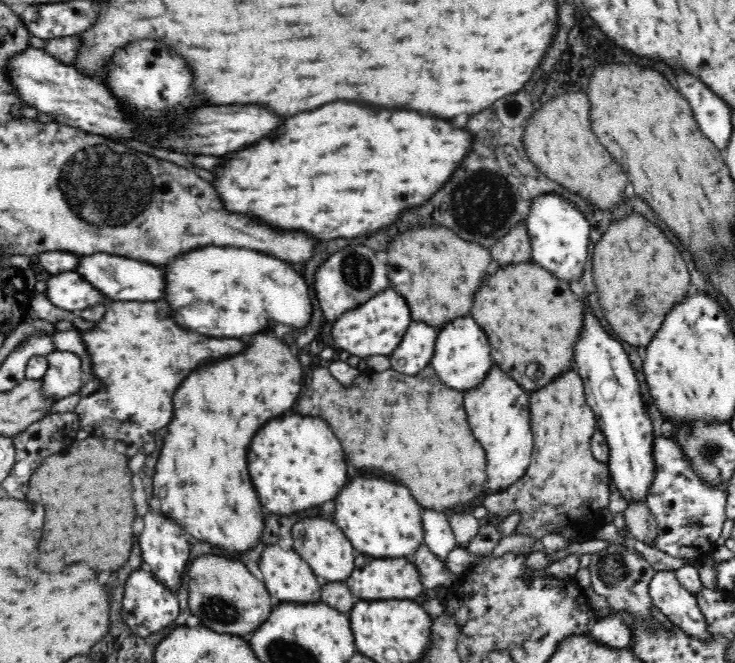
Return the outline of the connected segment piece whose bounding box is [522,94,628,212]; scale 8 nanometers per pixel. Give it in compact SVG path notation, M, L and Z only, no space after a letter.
M566 94L542 104L542 108L538 108L532 116L522 141L529 159L542 174L572 194L584 198L590 206L612 212L624 204L628 178L592 132L590 102L586 94Z

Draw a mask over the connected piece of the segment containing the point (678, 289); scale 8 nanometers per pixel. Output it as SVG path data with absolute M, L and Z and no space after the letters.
M632 216L610 226L610 230L595 246L592 260L594 281L590 288L598 296L598 304L602 308L606 324L610 326L610 332L616 334L621 342L636 349L646 348L660 330L664 316L668 316L668 312L672 312L672 308L676 308L676 304L682 304L682 300L686 300L688 296L690 276L680 252L664 238L664 234L656 226L648 224L642 216Z

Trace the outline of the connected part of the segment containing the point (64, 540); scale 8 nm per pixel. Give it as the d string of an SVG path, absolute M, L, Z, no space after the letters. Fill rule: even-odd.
M88 438L74 442L60 454L48 456L32 474L28 492L28 500L36 500L46 508L38 568L46 572L62 570L62 566L82 560L98 572L120 568L130 558L134 544L132 478L128 458L114 452L114 440ZM74 516L80 516L80 520Z

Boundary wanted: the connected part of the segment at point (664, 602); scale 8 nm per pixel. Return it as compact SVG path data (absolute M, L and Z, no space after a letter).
M656 572L649 590L655 608L678 626L686 636L703 644L714 640L710 623L704 618L696 595L692 595L680 585L674 572Z

